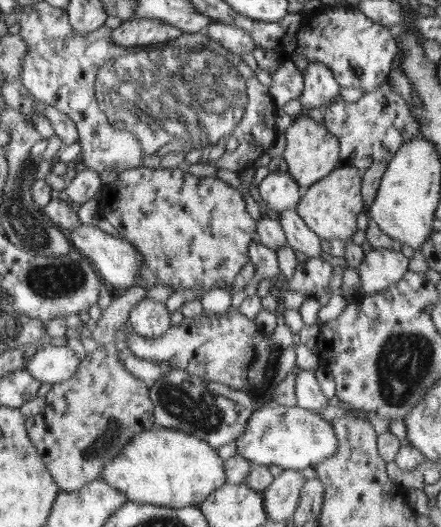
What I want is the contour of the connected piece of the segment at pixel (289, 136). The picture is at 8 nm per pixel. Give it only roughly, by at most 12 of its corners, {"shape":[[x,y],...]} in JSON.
{"shape":[[303,114],[282,157],[305,190],[340,166],[340,145]]}

